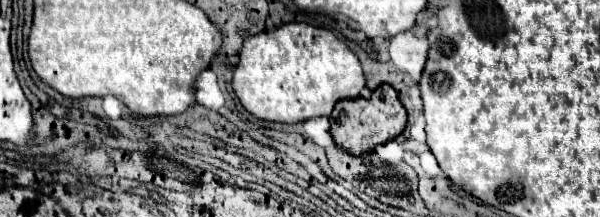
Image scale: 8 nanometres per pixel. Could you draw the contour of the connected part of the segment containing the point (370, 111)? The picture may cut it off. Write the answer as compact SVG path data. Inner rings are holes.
M383 84L377 90L373 90L371 98L359 96L351 100L341 100L331 112L331 136L337 142L337 146L345 148L345 152L353 156L367 154L377 146L397 138L405 126L407 126L407 112L399 102L397 92L389 84Z

